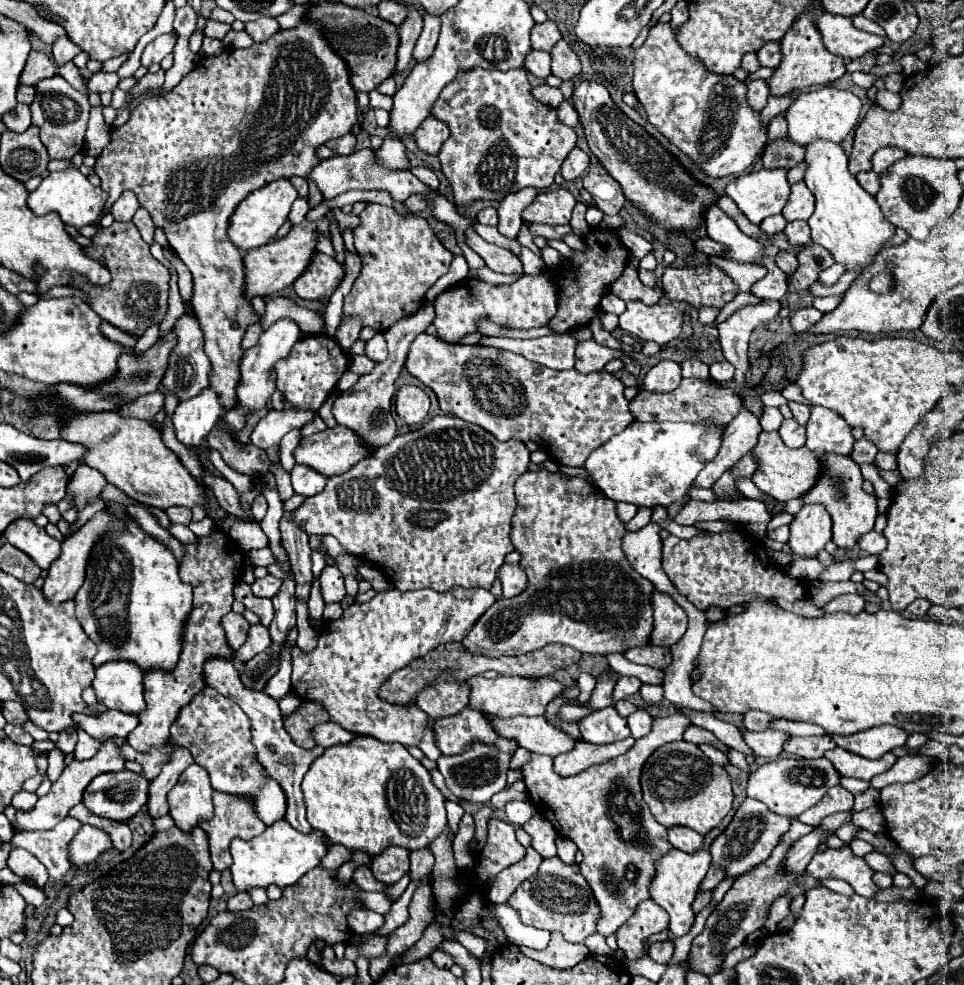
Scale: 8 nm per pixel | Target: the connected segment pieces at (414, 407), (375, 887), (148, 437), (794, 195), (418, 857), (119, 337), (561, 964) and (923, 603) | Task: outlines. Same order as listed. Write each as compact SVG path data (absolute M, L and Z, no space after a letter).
M401 386L397 392L397 414L401 420L405 420L409 426L419 424L427 418L429 412L429 396L417 388L417 386Z
M361 866L361 868L355 870L355 882L357 882L363 890L367 890L367 892L383 892L383 894L385 894L385 890L389 890L389 886L391 886L391 884L377 882L377 880L373 878L373 874L369 872L369 866Z
M117 412L107 414L67 414L63 438L71 442L83 442L87 446L87 462L99 472L107 474L109 482L123 490L127 496L139 500L141 504L167 510L169 506L209 506L205 486L189 474L175 452L171 452L163 440L161 432L145 420L123 418Z
M797 182L791 186L791 196L787 206L783 208L783 216L787 218L787 222L793 220L809 220L809 216L813 214L815 208L815 196L811 194L811 190L805 186L805 182Z
M427 848L413 850L413 852L409 854L409 858L411 858L411 868L409 868L411 878L421 878L421 876L429 874L431 868L433 868L433 864L435 864L433 852L427 850Z
M105 320L101 322L99 330L101 330L101 334L103 334L107 340L117 342L117 344L121 344L121 346L125 346L125 348L133 348L133 346L135 346L135 342L139 340L139 336L129 334L129 332L125 332L125 330L119 330L117 326L111 326L111 324L109 324L109 322L105 322Z
M555 932L551 934L551 942L545 950L521 948L521 952L537 962L543 962L543 964L549 964L555 968L571 968L589 956L589 950L585 944L567 942L561 934L555 934Z
M917 598L913 604L909 604L909 608L907 608L907 610L909 610L911 614L915 614L917 618L925 618L931 606L933 606L933 604L931 604L929 600L925 600L925 598Z

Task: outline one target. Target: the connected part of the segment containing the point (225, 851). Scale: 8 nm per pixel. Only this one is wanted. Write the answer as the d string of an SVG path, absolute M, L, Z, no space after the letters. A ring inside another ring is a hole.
M221 790L213 792L213 802L215 802L215 816L211 820L205 820L199 824L199 828L203 828L209 836L209 848L211 848L211 862L213 862L213 870L223 872L231 866L231 854L229 854L229 842L235 836L241 836L245 840L263 834L265 832L265 824L259 818L257 810L255 810L255 800L249 796L239 796L239 794L225 794Z

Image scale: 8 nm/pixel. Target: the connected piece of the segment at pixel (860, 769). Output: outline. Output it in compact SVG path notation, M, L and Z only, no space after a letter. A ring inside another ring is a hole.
M833 748L825 754L825 758L835 766L835 770L841 776L851 776L851 778L861 778L861 780L871 780L873 776L889 770L897 758L895 754L885 754L879 760L869 760L863 756L855 756L843 748Z

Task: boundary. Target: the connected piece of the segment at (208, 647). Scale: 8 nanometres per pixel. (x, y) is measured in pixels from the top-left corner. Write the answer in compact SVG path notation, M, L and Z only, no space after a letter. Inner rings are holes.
M213 530L207 538L199 538L199 544L185 544L185 548L187 554L179 566L179 574L181 580L193 588L193 614L191 622L187 622L183 654L179 658L179 666L175 666L175 674L163 674L163 670L155 670L155 674L145 674L143 678L147 710L139 716L139 726L127 736L127 742L137 752L149 752L151 748L167 746L171 738L169 728L179 718L181 708L207 688L203 676L203 666L207 660L235 658L235 650L227 642L221 618L231 612L231 604L235 600L233 586L243 568L241 550L235 542L229 542L229 538L225 538L225 534L221 534L219 530Z

